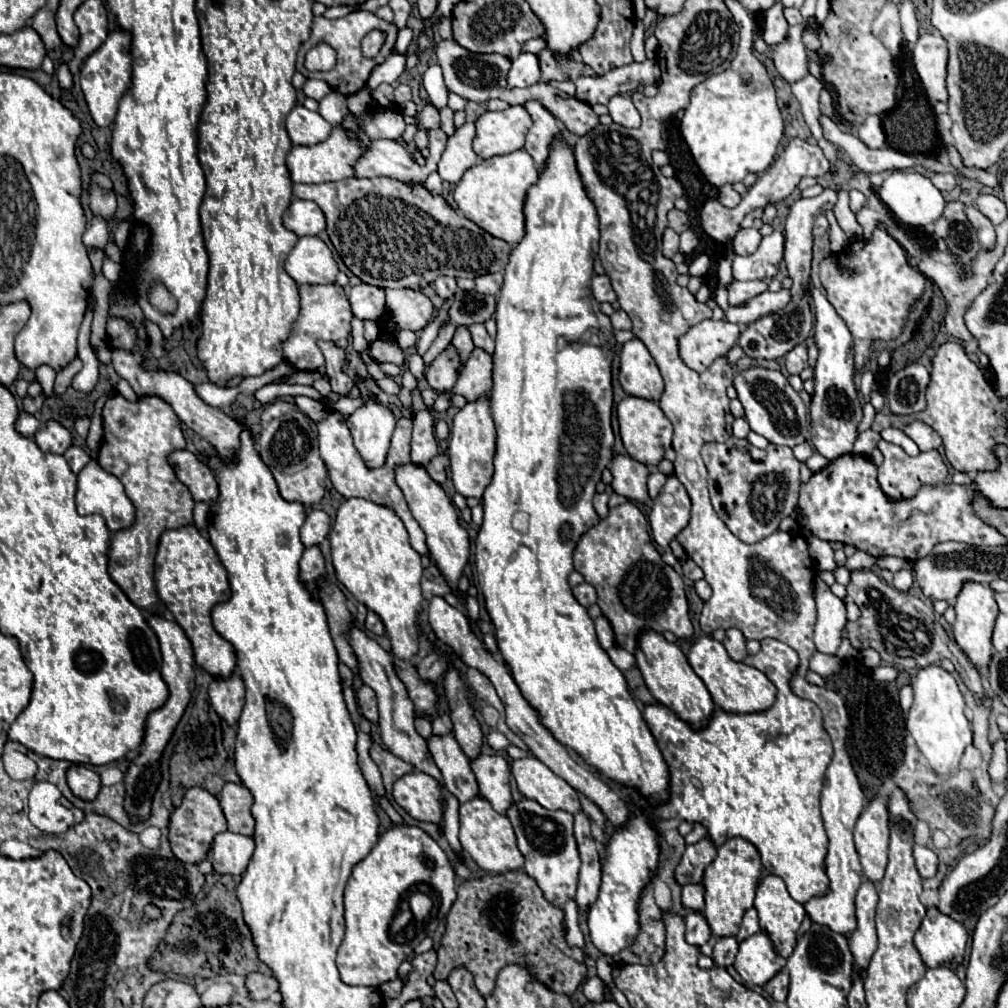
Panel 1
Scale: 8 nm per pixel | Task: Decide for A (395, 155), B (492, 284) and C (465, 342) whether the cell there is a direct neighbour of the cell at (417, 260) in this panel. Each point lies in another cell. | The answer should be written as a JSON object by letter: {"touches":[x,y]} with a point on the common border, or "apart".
{"A":{"touches":[389,176]},"B":{"touches":[488,273]},"C":"apart"}

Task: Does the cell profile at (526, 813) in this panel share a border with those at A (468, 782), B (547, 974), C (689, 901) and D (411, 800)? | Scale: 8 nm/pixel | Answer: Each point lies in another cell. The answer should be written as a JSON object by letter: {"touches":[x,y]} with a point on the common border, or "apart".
{"A":"apart","B":{"touches":[540,889]},"C":"apart","D":"apart"}

